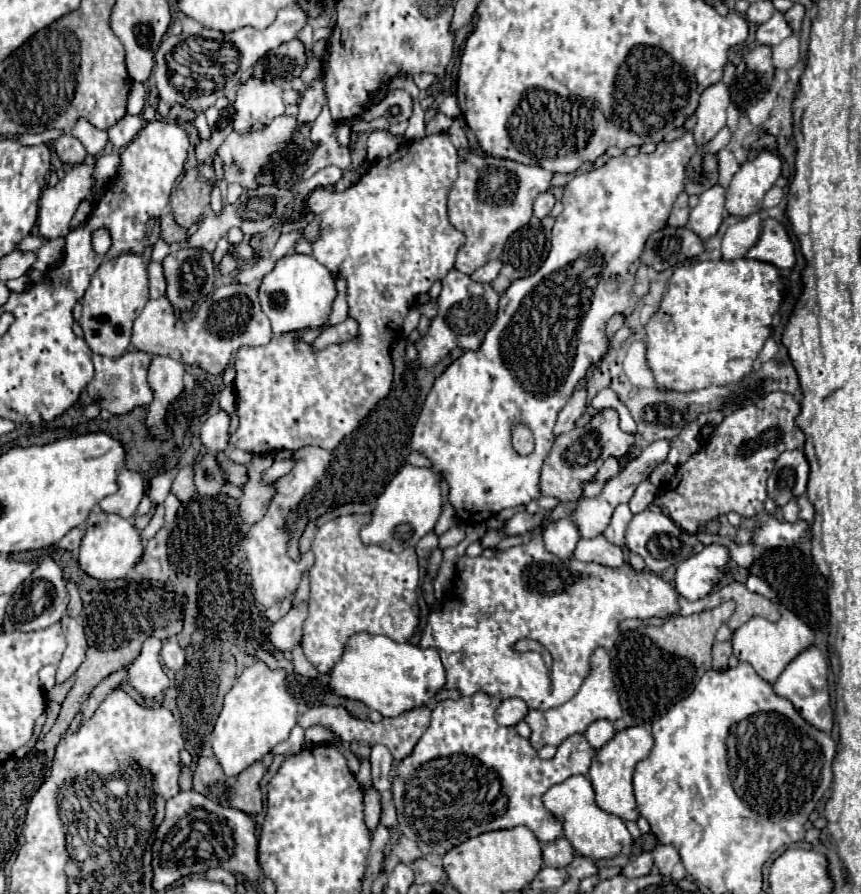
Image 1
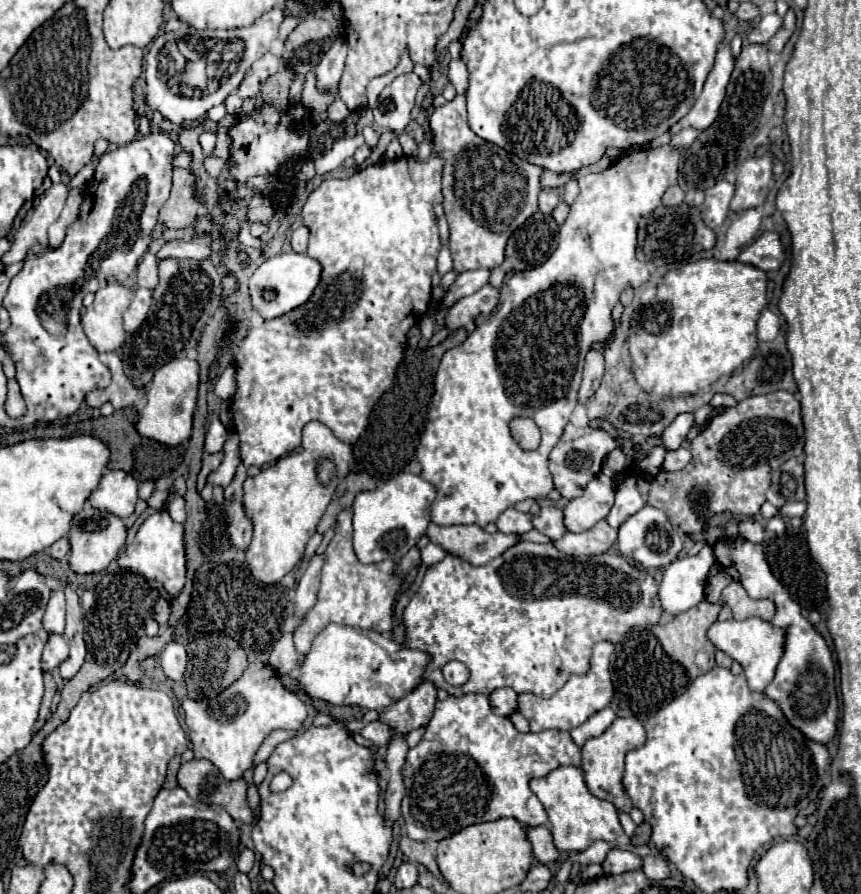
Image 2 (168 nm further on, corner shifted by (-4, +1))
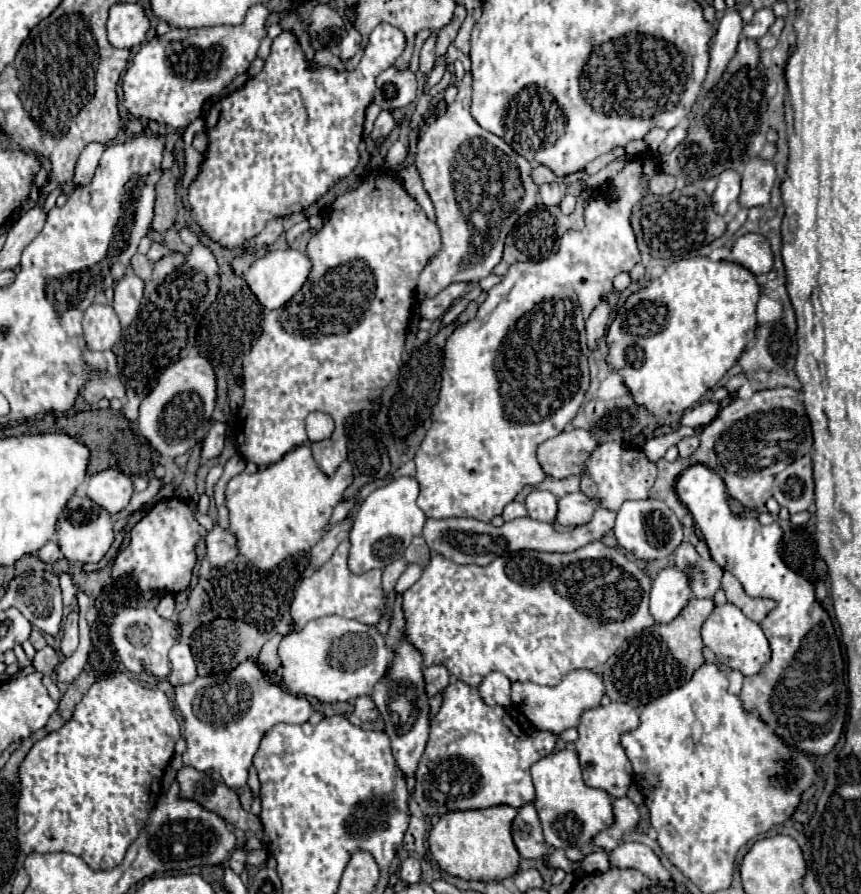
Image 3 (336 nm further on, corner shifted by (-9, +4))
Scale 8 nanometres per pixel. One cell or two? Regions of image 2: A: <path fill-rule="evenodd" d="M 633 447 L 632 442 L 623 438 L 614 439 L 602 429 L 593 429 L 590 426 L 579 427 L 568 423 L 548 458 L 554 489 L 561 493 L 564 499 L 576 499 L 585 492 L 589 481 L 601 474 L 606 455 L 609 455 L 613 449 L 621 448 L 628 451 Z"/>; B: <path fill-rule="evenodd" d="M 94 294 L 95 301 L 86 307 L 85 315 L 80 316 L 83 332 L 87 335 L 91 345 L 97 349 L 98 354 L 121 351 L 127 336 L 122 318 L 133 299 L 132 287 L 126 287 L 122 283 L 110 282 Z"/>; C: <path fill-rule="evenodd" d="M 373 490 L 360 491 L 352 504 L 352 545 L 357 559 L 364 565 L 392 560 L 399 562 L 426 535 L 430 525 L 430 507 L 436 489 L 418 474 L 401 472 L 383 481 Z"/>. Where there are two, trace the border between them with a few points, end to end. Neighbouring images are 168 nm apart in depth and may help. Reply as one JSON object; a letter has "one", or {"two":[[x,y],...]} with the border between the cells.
{"A":"one","B":"one","C":"one"}

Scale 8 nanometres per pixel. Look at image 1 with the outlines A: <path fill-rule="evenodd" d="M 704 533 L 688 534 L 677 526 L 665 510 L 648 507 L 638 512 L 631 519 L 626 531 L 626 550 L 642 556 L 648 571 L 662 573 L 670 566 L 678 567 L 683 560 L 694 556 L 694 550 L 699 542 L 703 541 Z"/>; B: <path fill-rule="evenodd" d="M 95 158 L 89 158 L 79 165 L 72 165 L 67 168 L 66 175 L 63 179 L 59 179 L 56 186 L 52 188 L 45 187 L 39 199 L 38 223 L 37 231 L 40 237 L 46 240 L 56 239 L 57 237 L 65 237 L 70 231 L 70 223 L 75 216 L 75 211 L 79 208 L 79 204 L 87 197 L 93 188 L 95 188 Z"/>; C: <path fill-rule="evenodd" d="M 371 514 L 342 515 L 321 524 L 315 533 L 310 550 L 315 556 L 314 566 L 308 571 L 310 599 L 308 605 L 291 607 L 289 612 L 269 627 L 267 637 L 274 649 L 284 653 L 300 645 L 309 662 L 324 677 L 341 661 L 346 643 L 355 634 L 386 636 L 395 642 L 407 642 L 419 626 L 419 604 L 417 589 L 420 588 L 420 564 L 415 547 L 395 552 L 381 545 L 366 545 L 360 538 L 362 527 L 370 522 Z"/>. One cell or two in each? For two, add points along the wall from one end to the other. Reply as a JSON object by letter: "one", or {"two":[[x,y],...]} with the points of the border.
{"A":"one","B":"one","C":{"two":[[308,605],[306,616],[301,626],[300,644]]}}

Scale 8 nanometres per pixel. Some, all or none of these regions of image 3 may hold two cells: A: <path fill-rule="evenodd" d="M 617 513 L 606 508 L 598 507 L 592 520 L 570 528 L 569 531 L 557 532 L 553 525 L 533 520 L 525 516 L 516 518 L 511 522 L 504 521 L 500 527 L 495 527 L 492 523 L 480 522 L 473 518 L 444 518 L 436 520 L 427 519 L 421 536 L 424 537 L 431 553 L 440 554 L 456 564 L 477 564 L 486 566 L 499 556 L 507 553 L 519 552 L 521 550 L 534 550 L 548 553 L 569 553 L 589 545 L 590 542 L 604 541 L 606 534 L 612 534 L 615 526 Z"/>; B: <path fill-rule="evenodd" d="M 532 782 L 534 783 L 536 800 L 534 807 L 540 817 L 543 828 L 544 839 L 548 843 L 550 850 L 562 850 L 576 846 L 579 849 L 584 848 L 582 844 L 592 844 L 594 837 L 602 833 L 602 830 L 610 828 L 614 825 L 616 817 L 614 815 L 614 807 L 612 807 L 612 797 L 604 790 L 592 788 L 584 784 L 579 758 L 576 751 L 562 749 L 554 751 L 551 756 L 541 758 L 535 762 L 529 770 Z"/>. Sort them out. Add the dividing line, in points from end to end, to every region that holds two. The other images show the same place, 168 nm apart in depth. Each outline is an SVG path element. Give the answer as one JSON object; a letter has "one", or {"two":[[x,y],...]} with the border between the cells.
{"A":"one","B":"one"}

